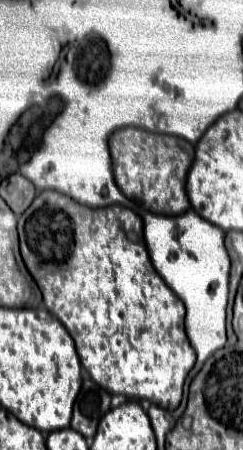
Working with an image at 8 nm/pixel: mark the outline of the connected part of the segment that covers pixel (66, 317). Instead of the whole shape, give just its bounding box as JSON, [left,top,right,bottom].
[18,191,196,411]

